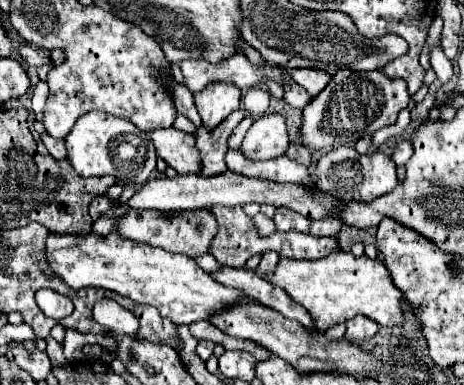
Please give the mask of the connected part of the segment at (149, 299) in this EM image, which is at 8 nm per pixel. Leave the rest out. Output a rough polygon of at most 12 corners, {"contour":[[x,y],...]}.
{"contour":[[50,233],[52,273],[176,325],[246,297],[118,233]]}

